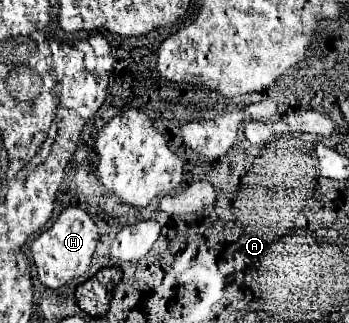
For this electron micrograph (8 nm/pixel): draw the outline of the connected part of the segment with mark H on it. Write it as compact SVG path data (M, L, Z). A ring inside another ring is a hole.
M66 208L60 212L56 222L44 230L36 240L32 240L30 250L38 270L38 278L46 288L60 288L76 276L82 276L90 266L94 248L98 240L98 228L92 218L80 208Z

